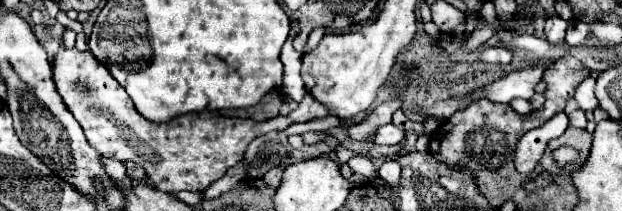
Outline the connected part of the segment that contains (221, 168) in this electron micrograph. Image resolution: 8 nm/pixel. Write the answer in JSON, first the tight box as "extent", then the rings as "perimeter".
{"extent":[52,46,324,194],"perimeter":[[[62,46],[54,56],[52,74],[56,90],[60,98],[64,98],[62,102],[82,126],[90,146],[106,158],[120,162],[132,160],[140,164],[156,188],[172,194],[180,190],[206,190],[212,182],[222,178],[228,168],[242,160],[248,144],[254,138],[272,130],[286,130],[294,122],[324,117],[321,116],[323,105],[307,94],[287,116],[279,115],[264,122],[254,122],[250,118],[230,118],[212,110],[204,110],[178,116],[166,124],[152,124],[140,118],[126,90],[90,50],[80,52],[78,48]]]}

